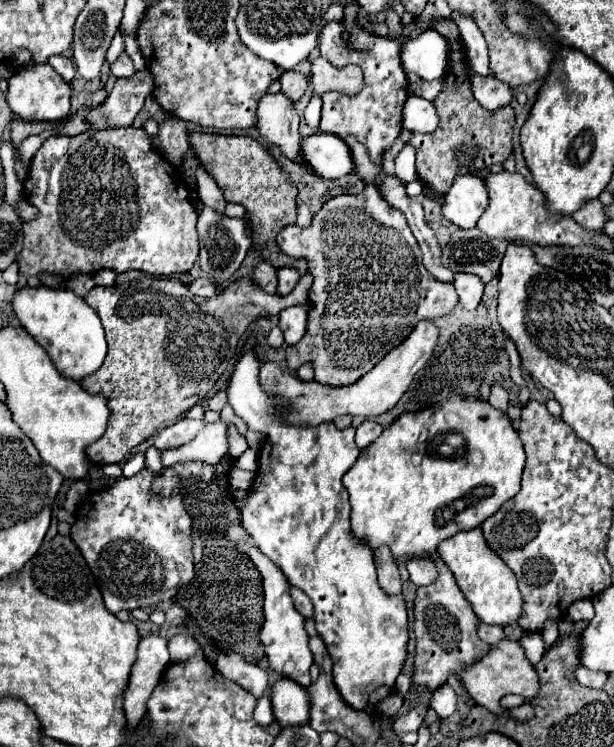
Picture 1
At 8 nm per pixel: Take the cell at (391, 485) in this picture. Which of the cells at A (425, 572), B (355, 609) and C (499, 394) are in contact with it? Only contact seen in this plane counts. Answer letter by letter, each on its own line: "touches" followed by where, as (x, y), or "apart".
A: touches (416, 558)
B: touches (350, 507)
C: touches (495, 408)

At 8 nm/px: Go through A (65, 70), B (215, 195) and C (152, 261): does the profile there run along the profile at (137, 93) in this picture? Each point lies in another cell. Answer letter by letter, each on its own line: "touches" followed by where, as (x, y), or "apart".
A: apart
B: apart
C: touches (111, 127)

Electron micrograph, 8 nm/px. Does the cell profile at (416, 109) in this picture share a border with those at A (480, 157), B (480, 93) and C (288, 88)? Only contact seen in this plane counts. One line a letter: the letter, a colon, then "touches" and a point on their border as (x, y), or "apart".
A: touches (437, 125)
B: apart
C: apart

